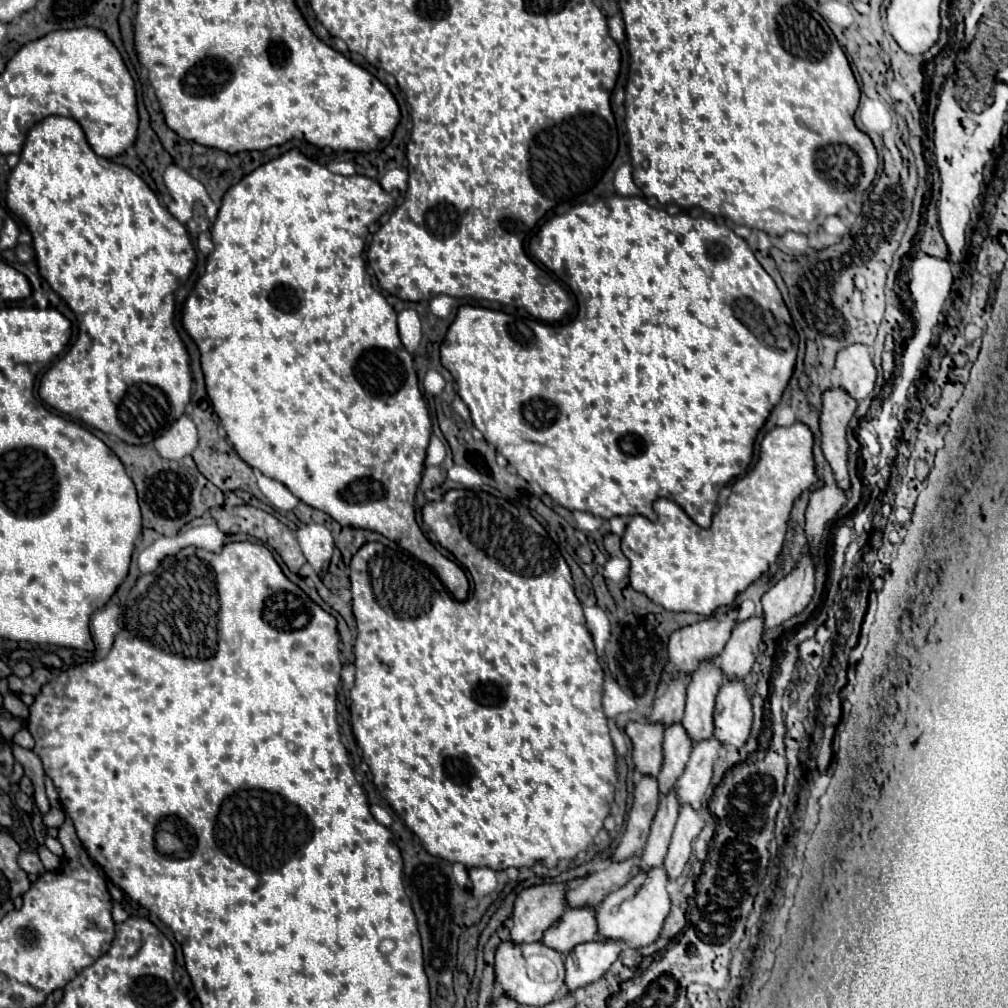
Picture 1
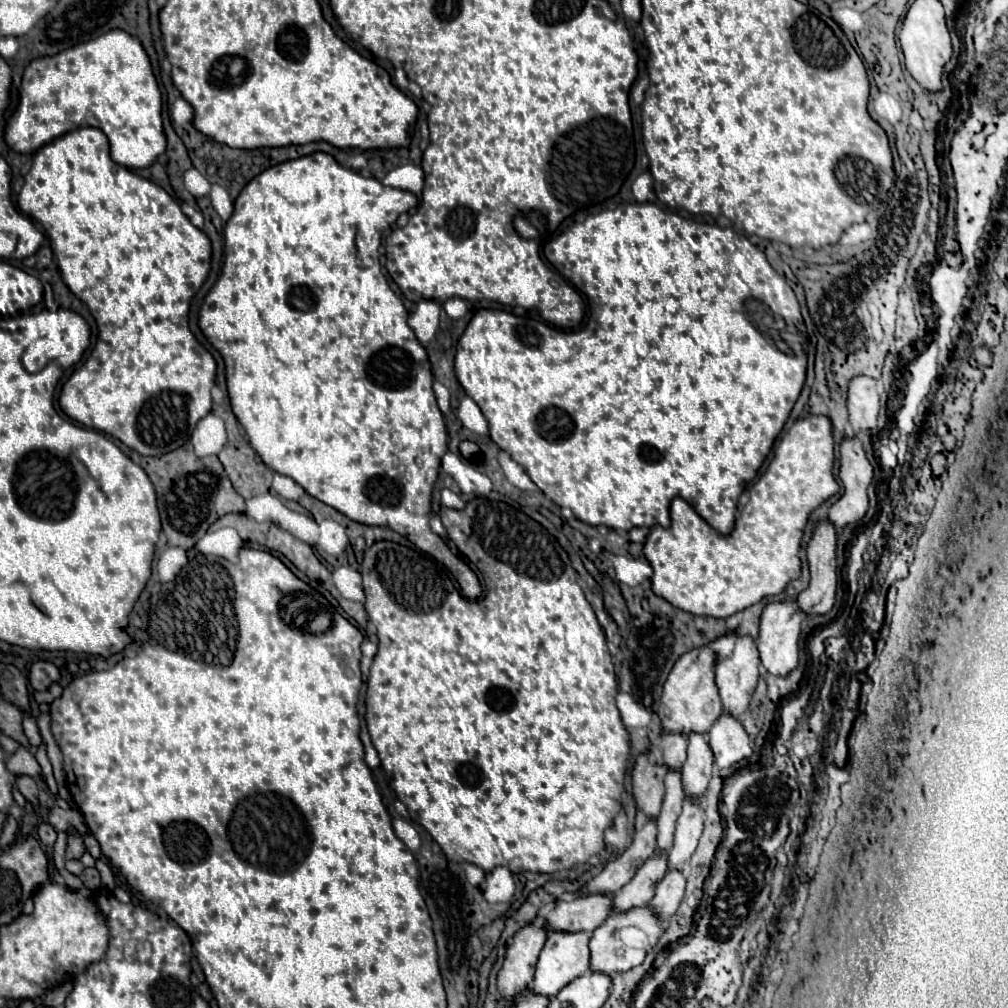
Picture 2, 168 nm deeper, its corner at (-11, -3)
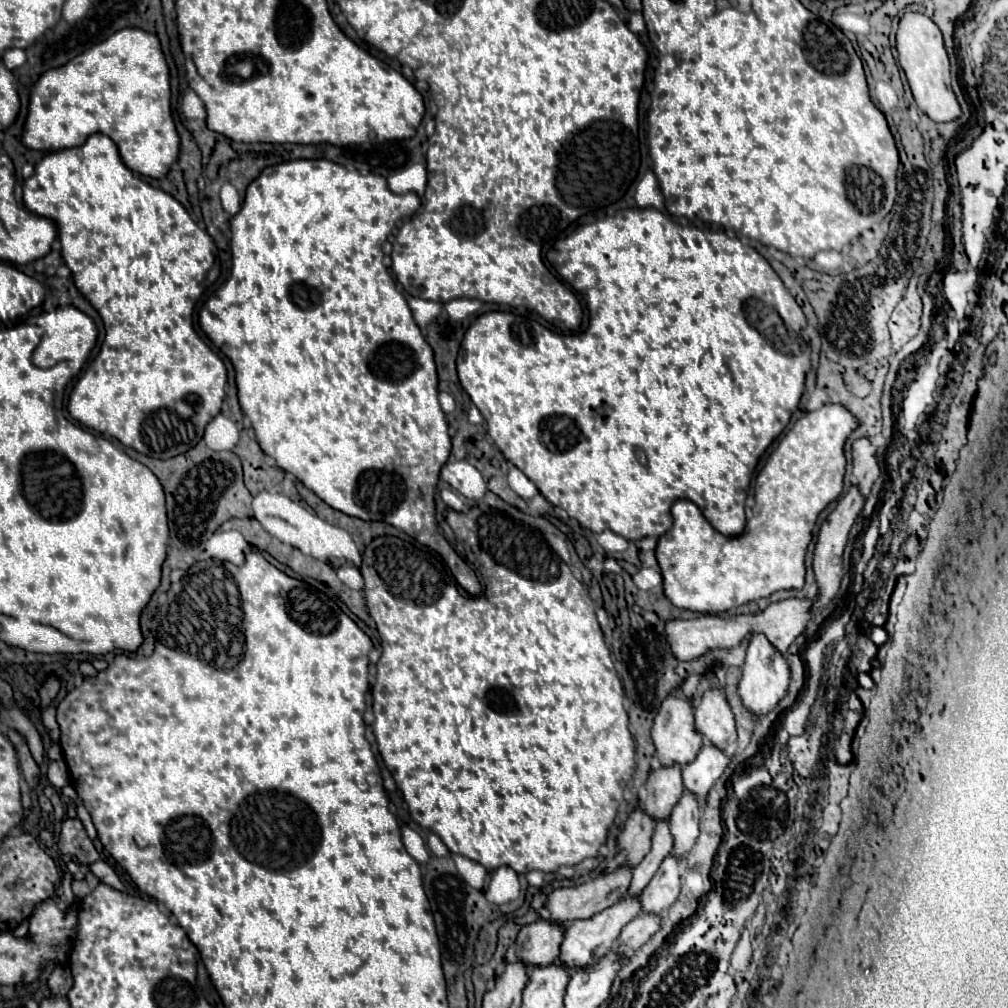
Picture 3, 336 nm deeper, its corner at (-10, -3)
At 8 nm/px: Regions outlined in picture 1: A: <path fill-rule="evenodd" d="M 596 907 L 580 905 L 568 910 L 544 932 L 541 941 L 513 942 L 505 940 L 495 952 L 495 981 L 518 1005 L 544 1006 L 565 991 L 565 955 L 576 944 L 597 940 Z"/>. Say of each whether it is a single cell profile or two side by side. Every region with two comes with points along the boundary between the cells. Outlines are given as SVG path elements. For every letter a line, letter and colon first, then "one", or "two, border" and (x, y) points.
A: two, border (541, 941), (554, 947), (564, 955)

